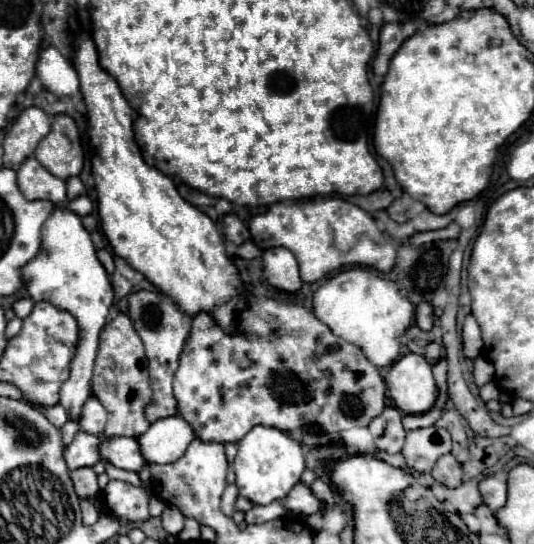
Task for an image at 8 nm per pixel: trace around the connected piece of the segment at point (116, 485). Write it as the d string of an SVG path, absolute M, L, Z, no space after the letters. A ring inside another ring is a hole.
M109 481L105 487L105 507L111 515L123 521L147 521L149 495L131 483L125 481Z

